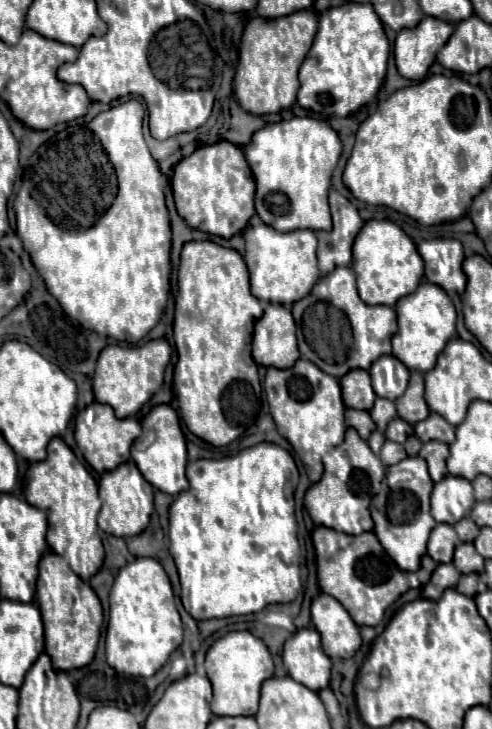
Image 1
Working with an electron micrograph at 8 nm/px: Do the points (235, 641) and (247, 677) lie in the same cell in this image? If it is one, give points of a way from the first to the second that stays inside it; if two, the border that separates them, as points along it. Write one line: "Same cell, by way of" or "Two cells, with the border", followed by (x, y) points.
Same cell, by way of (242, 662)

